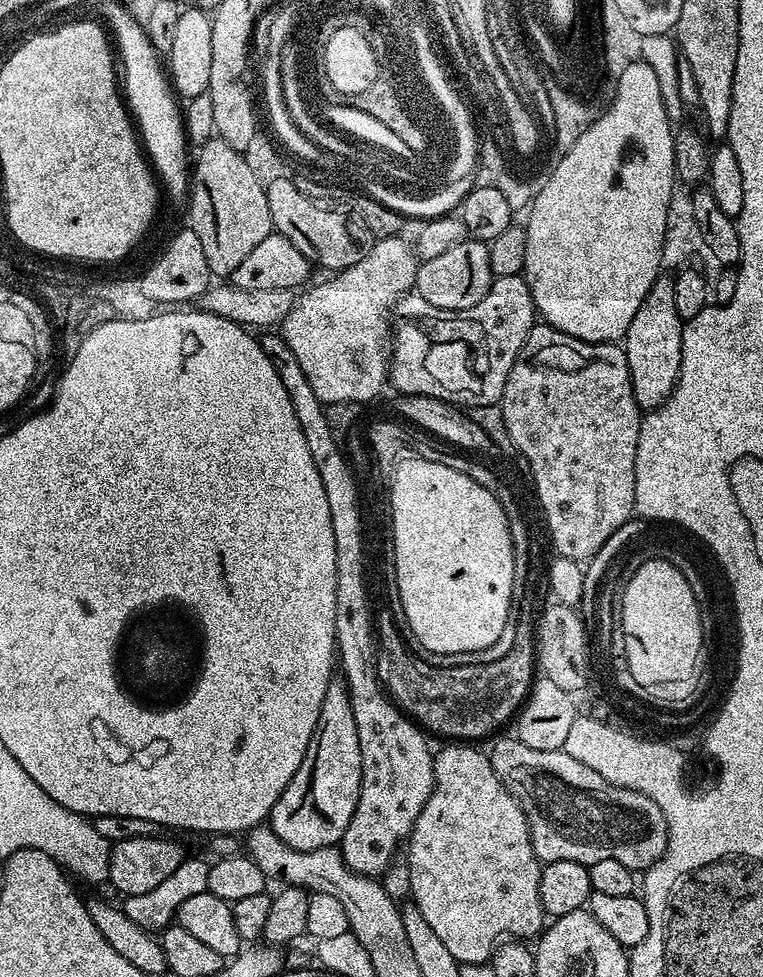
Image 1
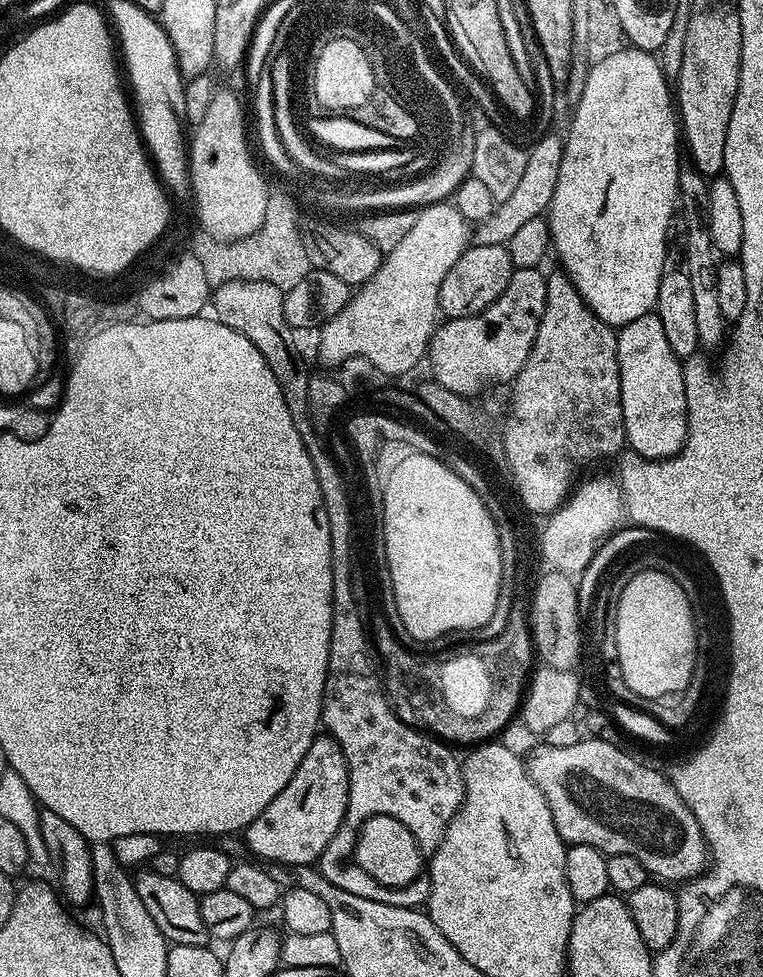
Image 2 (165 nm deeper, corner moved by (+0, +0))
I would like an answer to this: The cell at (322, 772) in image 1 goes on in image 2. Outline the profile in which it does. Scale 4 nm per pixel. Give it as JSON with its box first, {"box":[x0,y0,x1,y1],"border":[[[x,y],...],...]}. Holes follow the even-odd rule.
{"box":[246,735,348,866],"border":[[[317,735],[316,741],[312,743],[306,754],[306,758],[302,758],[294,778],[290,778],[290,782],[274,798],[274,802],[270,802],[270,806],[266,806],[266,810],[262,810],[262,814],[258,818],[254,818],[254,822],[250,822],[250,826],[246,830],[246,837],[248,836],[248,844],[246,840],[247,851],[249,848],[257,856],[253,856],[257,861],[267,862],[272,866],[315,865],[326,850],[326,846],[334,838],[334,834],[342,826],[347,809],[348,763],[344,752],[331,735]]]}

